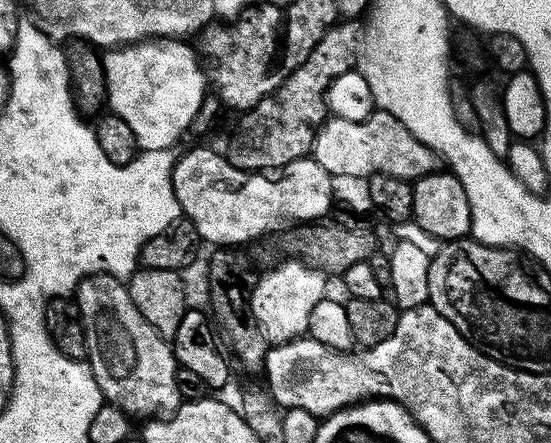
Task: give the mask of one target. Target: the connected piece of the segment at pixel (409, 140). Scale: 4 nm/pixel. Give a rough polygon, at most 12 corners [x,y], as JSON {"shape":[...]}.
{"shape":[[394,114],[329,118],[310,153],[333,178],[415,182],[438,156]]}

